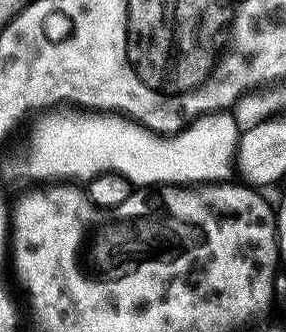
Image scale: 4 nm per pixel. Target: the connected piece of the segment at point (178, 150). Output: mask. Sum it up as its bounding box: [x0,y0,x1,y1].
[23,109,241,189]

